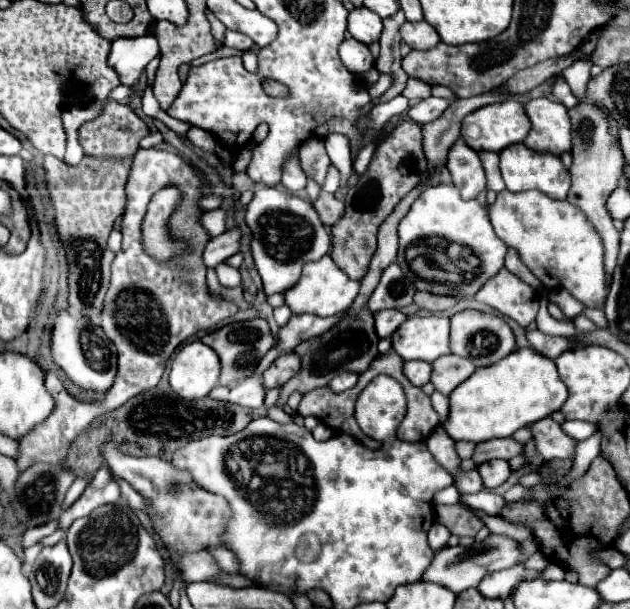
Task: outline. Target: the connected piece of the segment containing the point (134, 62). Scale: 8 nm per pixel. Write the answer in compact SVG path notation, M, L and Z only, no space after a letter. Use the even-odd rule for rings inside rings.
M117 39L111 45L109 65L117 71L121 85L137 87L147 63L155 57L155 39Z

